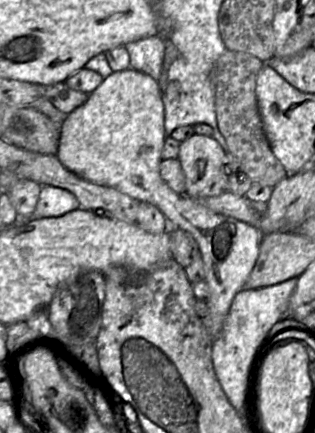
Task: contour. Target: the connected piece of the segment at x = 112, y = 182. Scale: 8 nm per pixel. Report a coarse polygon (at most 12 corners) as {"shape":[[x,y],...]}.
{"shape":[[129,68],[61,124],[79,177],[158,207],[197,241],[212,340],[261,231],[177,194],[159,172],[159,84]]}

